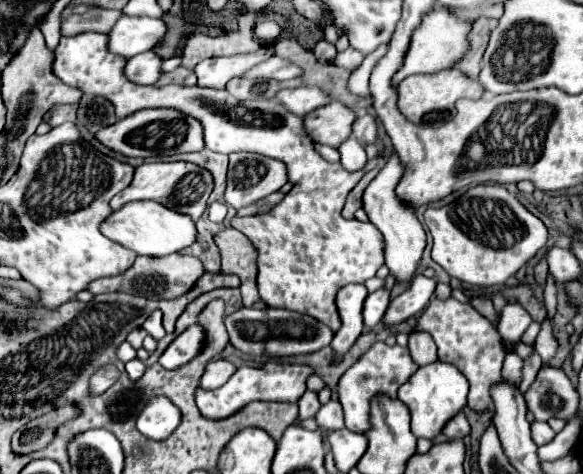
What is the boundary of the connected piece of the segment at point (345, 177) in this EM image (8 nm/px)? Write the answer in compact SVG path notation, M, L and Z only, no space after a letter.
M82 32L76 36L62 38L56 52L54 52L54 74L68 86L74 86L82 92L94 92L106 96L114 108L118 118L126 118L138 110L144 108L176 108L180 112L186 112L188 116L194 116L202 122L204 128L204 142L208 150L214 152L256 152L266 154L270 158L282 160L288 168L288 182L292 182L292 190L284 196L284 200L274 206L266 214L256 216L234 216L232 226L246 234L254 246L258 248L258 290L260 298L272 306L272 308L288 308L294 312L302 312L308 316L314 316L316 320L322 320L328 324L334 332L340 328L340 316L336 310L336 294L342 286L350 282L366 282L368 278L376 276L378 268L384 264L384 238L374 224L360 222L360 220L346 220L342 218L342 206L348 196L348 192L358 184L360 176L364 176L377 166L378 158L382 157L384 149L380 141L378 157L368 160L366 166L358 172L346 172L342 164L332 164L324 160L314 150L314 140L304 130L304 116L296 116L288 112L278 100L246 100L238 102L234 96L230 96L226 90L214 90L214 88L200 88L200 86L140 86L126 78L124 66L126 58L118 56L108 50L108 38L106 34L98 32Z

